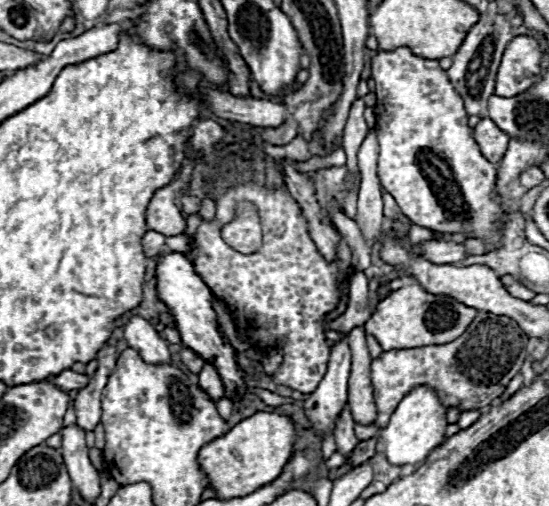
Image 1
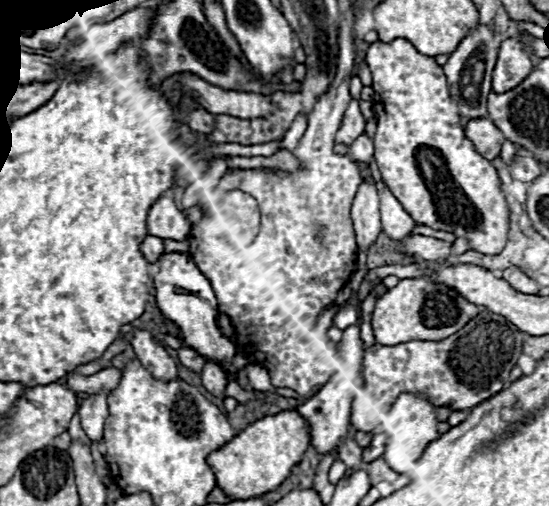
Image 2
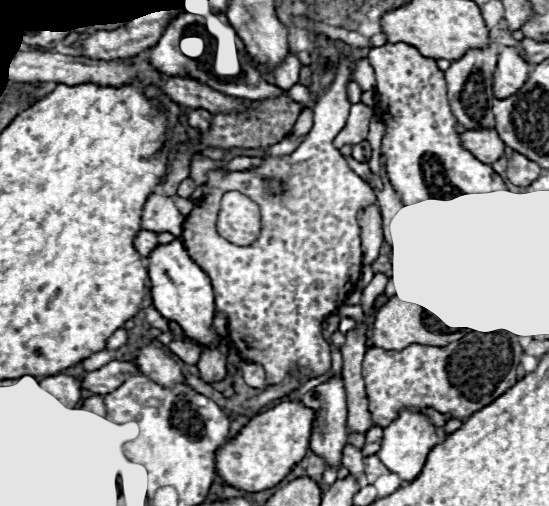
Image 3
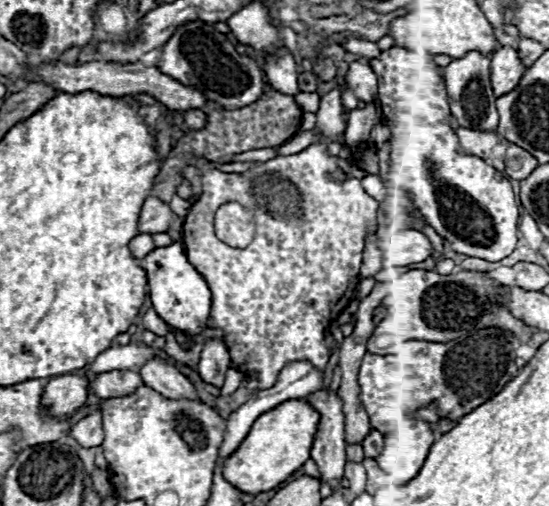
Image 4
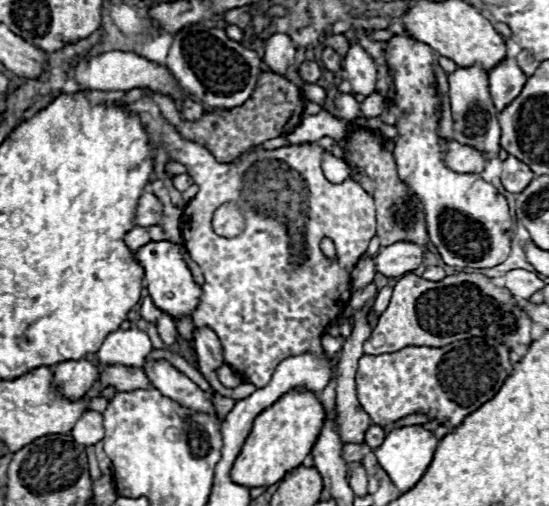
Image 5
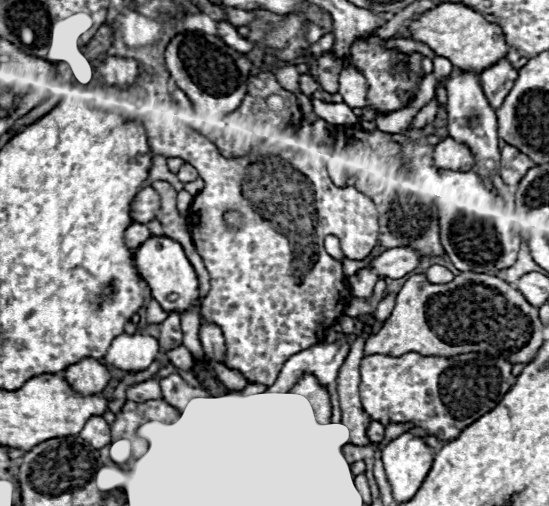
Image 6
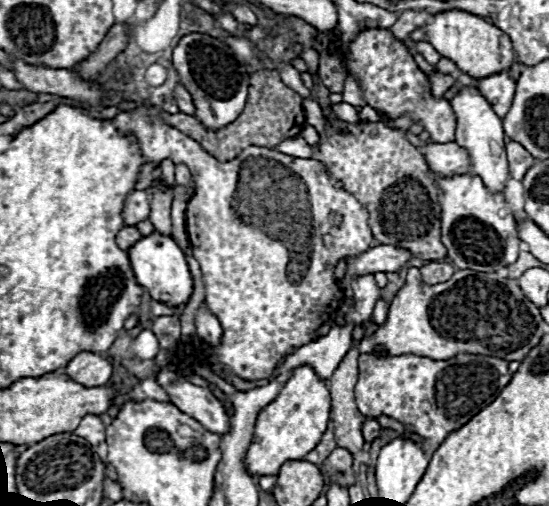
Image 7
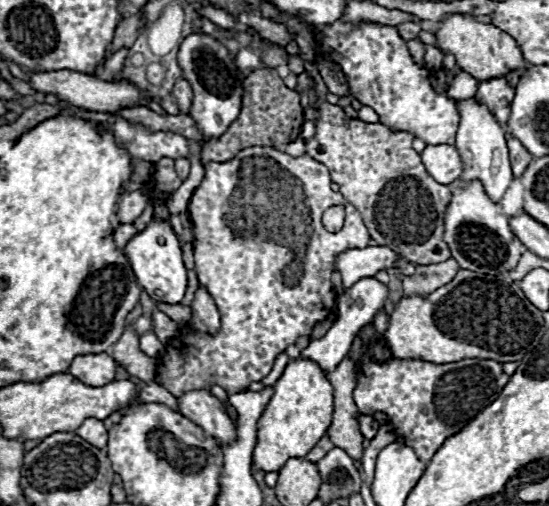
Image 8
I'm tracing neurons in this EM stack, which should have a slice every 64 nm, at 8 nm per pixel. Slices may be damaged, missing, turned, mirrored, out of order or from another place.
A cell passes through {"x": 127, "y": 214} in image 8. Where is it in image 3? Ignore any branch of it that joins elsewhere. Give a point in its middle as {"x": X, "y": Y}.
{"x": 159, "y": 214}

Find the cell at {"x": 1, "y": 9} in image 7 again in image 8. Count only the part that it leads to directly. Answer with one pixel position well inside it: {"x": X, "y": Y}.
{"x": 55, "y": 9}

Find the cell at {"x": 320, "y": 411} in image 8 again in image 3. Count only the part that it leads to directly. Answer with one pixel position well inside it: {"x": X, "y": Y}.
{"x": 261, "y": 455}

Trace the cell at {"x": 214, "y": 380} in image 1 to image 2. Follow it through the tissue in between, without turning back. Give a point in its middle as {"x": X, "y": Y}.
{"x": 214, "y": 376}

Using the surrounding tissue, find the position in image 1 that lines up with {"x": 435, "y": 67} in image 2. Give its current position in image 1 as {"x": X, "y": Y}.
{"x": 438, "y": 71}

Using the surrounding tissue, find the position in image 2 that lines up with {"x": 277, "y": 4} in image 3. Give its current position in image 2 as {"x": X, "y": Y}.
{"x": 274, "y": 0}

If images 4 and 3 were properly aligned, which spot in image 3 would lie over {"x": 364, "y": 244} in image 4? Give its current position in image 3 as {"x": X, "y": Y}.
{"x": 364, "y": 239}

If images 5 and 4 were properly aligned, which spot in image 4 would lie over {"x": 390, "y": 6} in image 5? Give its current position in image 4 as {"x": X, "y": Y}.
{"x": 387, "y": 19}

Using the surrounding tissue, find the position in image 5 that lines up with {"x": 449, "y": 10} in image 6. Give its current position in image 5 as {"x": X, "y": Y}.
{"x": 455, "y": 12}

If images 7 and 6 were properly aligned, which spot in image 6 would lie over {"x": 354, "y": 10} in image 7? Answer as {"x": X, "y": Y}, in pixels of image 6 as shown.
{"x": 351, "y": 13}

